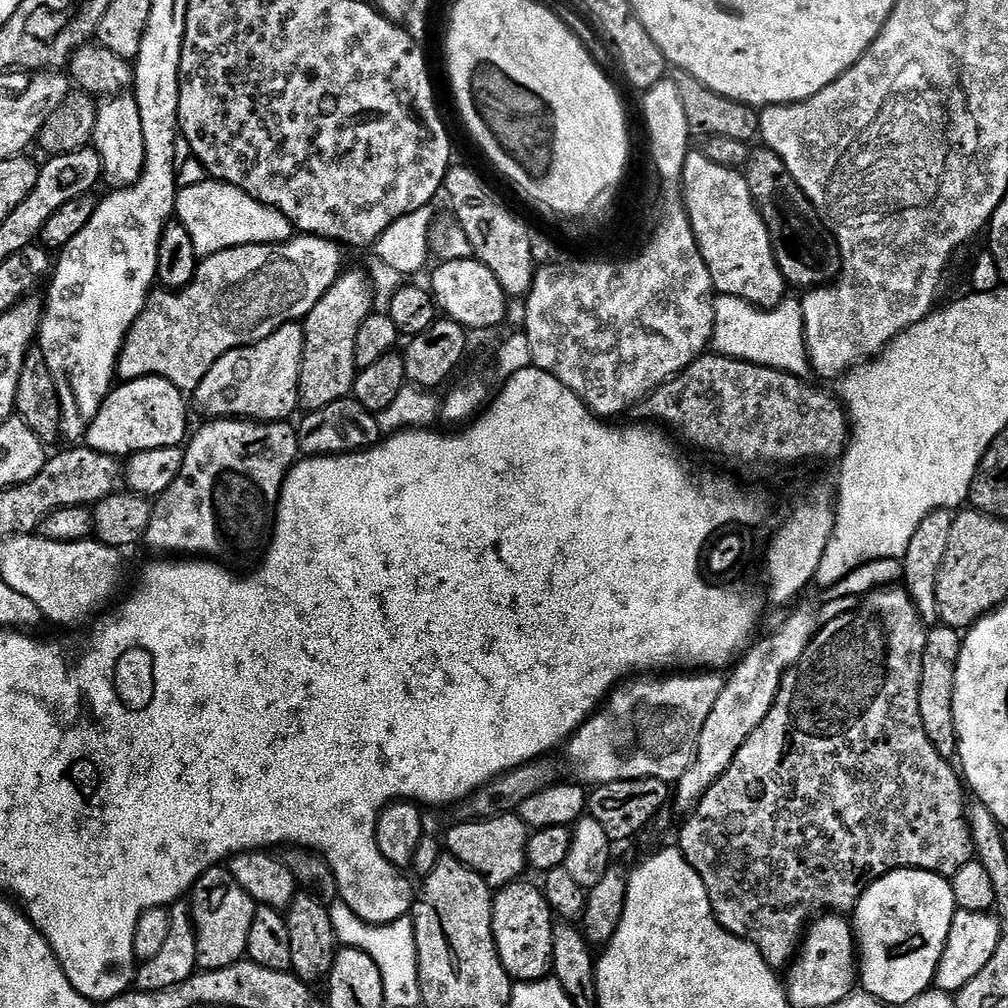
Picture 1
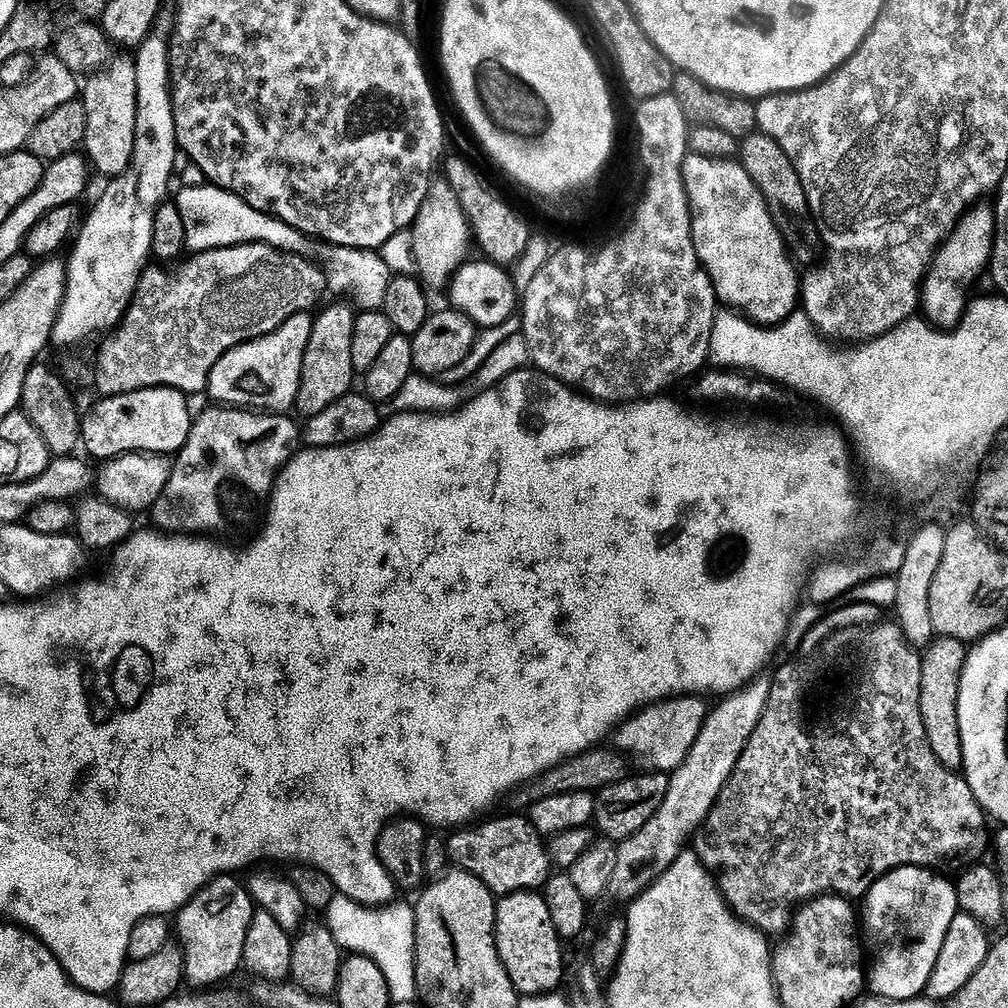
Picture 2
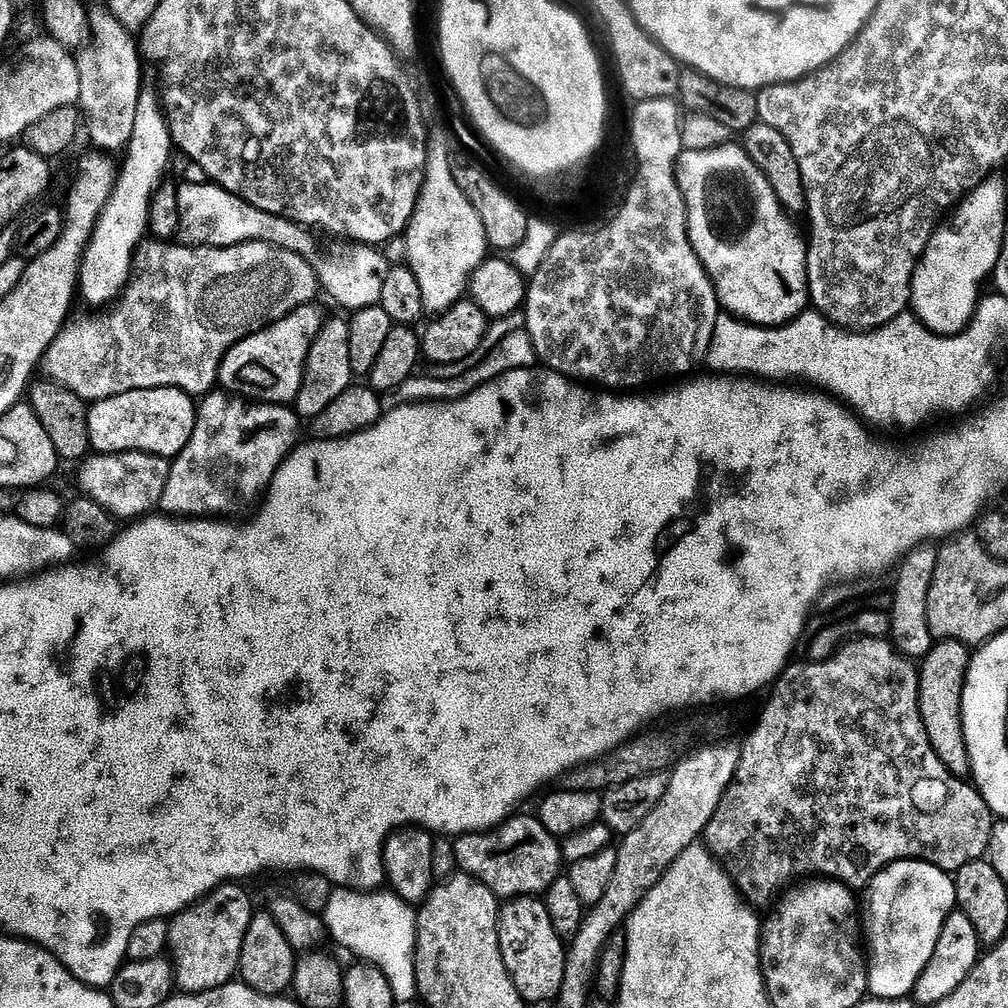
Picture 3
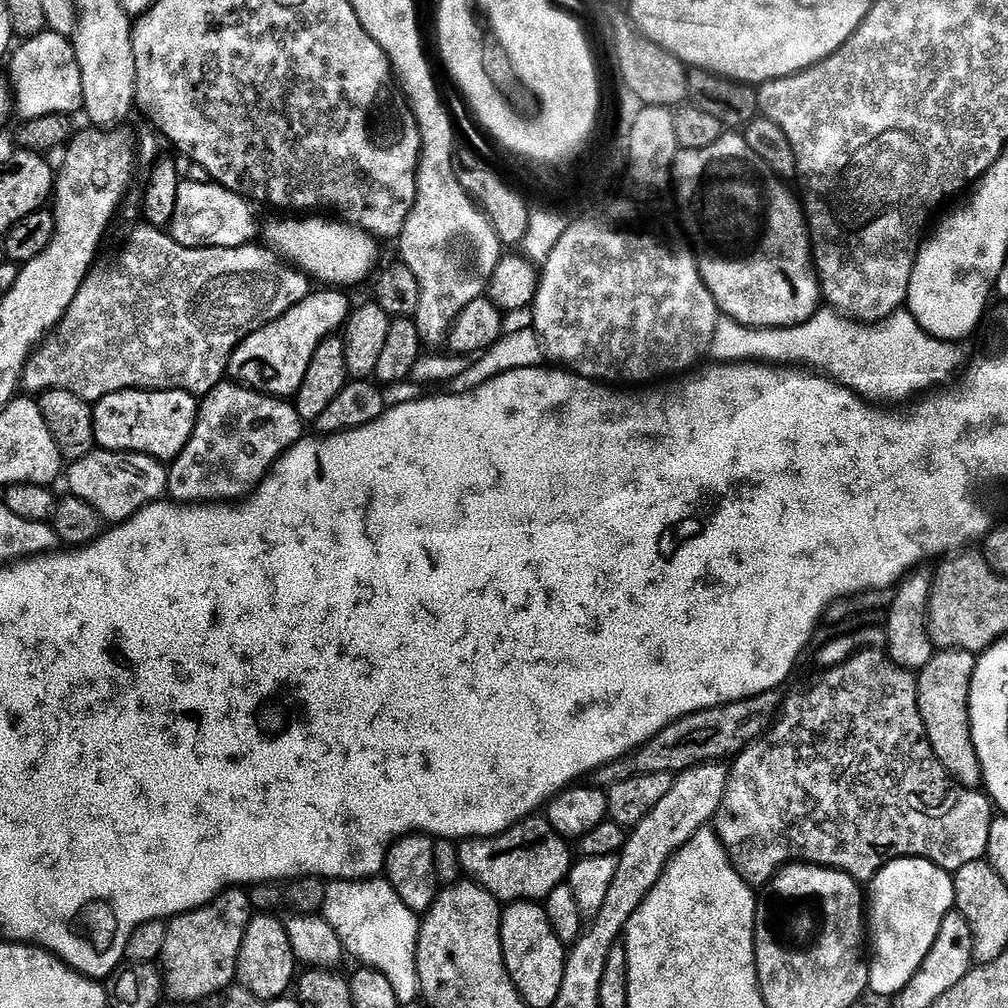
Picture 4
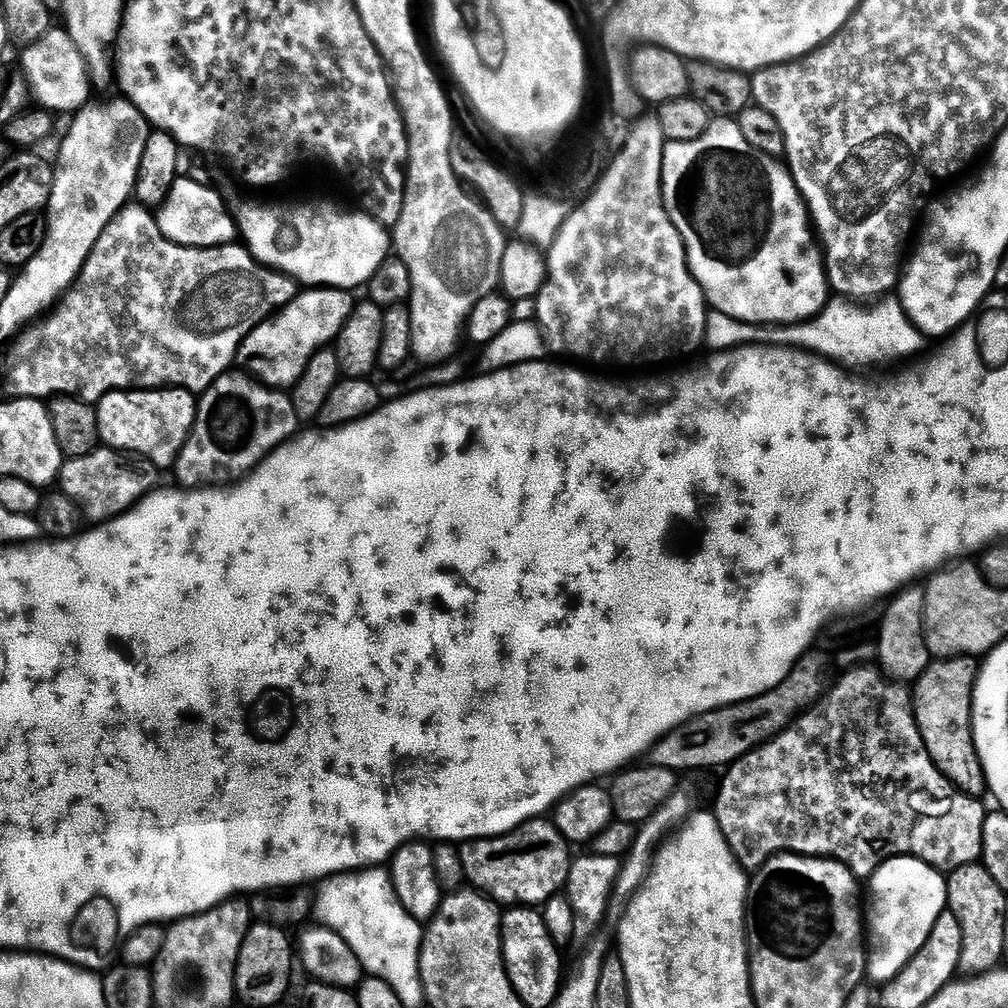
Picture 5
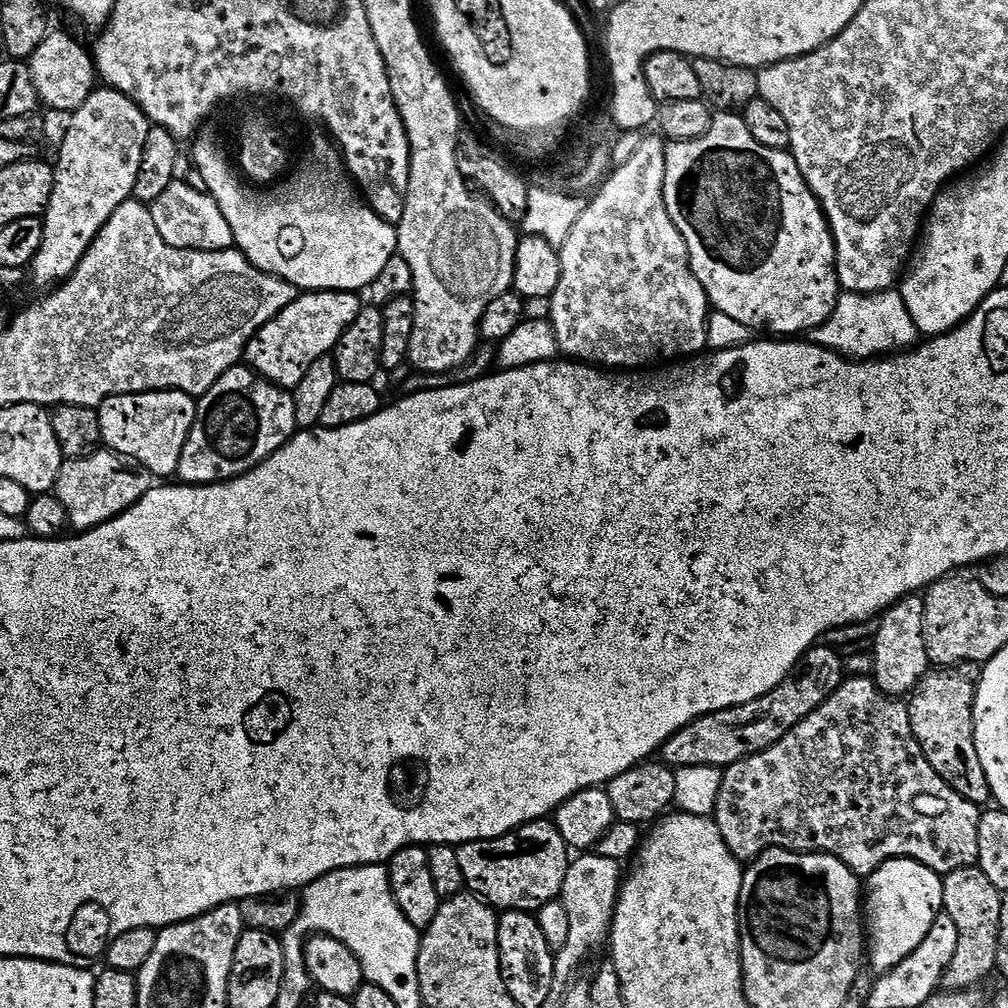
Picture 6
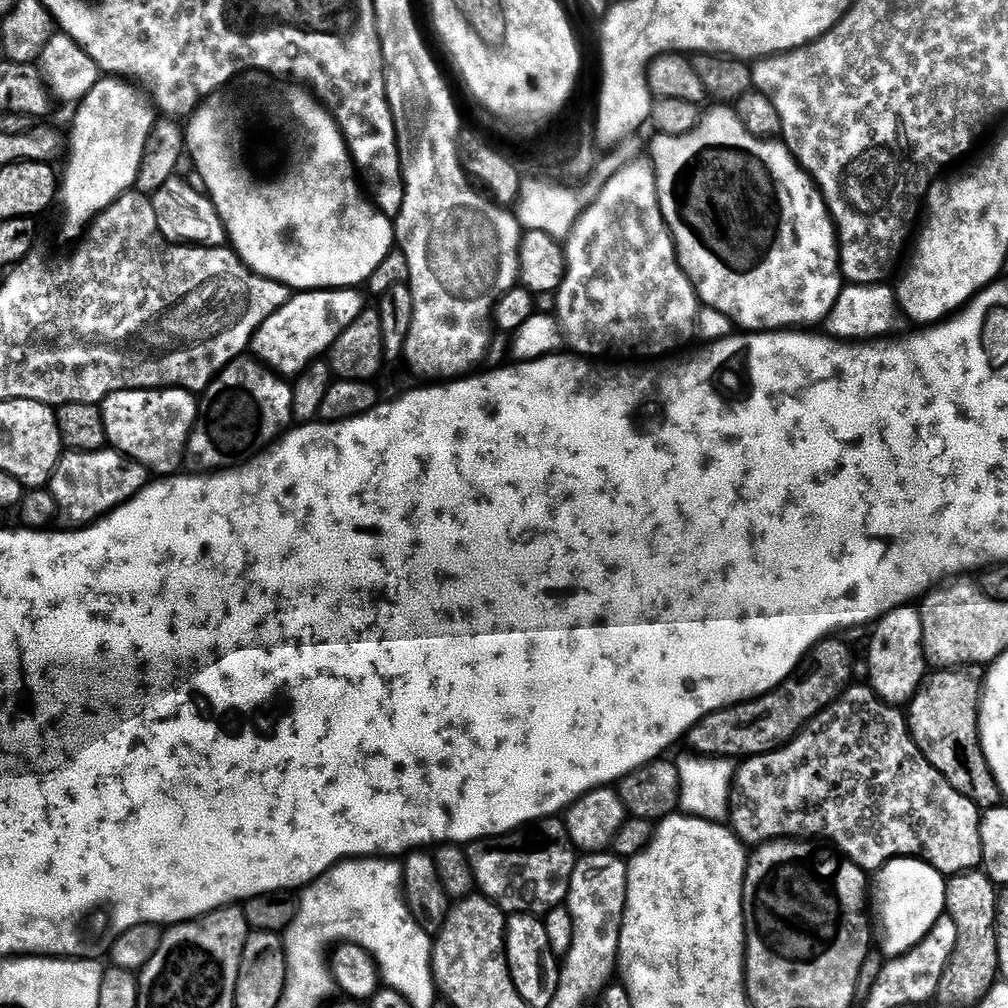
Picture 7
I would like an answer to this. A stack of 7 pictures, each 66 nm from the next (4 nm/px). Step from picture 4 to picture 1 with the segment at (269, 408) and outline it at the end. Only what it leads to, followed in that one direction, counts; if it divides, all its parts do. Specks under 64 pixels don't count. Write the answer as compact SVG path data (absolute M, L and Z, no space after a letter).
M216 418L208 422L205 428L198 429L196 437L194 437L194 432L184 448L184 461L178 478L174 478L172 485L155 501L150 526L147 532L144 533L143 543L145 545L149 544L152 548L161 548L164 551L161 553L164 554L191 554L193 557L207 558L213 562L237 560L238 563L244 564L247 560L257 559L256 561L259 561L272 539L276 506L280 502L280 491L284 489L284 479L286 479L288 471L291 470L293 464L297 463L298 457L301 455L300 443L296 437L296 428L290 425L291 423L288 422L257 422L247 418Z

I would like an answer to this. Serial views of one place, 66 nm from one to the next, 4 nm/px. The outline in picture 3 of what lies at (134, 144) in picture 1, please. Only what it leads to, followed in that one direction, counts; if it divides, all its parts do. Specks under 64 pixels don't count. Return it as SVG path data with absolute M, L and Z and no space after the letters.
M107 11L91 17L90 34L97 48L92 52L92 61L80 64L79 107L86 117L86 134L97 144L99 151L123 153L132 141L134 118L140 101L140 52L131 33Z

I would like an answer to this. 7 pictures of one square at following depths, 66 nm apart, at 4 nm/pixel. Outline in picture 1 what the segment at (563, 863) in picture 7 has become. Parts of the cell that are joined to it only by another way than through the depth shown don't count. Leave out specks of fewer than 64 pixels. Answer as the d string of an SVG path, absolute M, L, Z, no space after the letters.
M519 815L495 816L489 820L465 820L453 823L453 828L446 836L447 851L458 862L481 876L488 887L499 890L508 884L515 884L521 879L528 867L528 838L530 829Z

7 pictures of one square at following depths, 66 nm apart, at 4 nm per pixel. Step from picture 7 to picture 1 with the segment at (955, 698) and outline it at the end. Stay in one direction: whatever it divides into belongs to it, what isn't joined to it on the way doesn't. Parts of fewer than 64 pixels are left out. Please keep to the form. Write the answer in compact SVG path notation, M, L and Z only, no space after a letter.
M936 626L928 633L928 641L922 654L922 678L918 690L918 714L922 714L922 726L926 726L926 738L934 742L934 750L942 758L951 761L959 753L960 743L954 722L954 690L956 689L956 663L960 657L962 636L957 629Z

